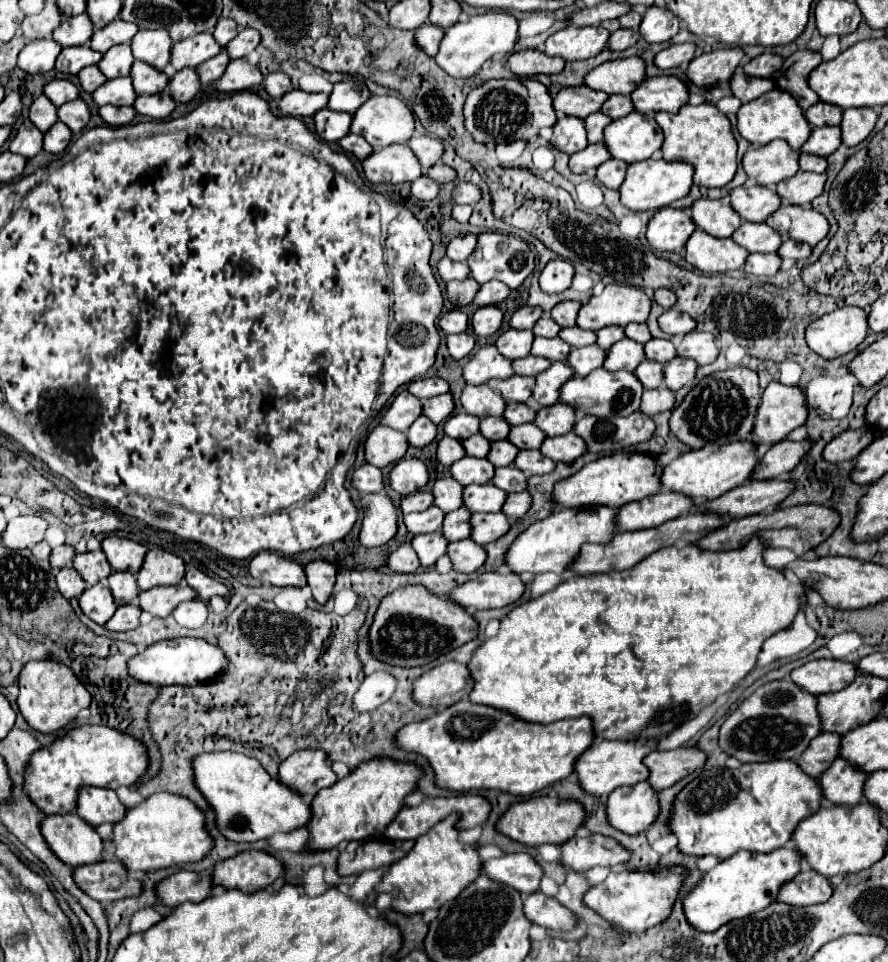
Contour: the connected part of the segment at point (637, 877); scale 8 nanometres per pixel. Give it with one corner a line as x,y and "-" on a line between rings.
658,866
652,872
610,872
604,882
590,888
584,902
594,908
602,918
620,926
624,932
644,932
660,922
664,922
678,898
684,878
690,874
686,866

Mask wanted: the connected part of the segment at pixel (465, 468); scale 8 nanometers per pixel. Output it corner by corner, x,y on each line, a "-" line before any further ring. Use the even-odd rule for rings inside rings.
464,456
462,460
458,460
456,464
452,464
452,476
462,484
488,484
492,482
494,476
494,464
488,462
488,458
472,458
472,456

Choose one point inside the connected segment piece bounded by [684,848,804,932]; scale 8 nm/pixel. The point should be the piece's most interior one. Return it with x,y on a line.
748,882

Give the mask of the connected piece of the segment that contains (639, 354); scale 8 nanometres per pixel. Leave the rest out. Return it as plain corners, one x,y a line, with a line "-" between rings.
620,340
616,342
610,350
608,350
608,358
604,362
604,368
606,370
628,370
628,372
634,372
638,368
638,364
644,360
644,348
642,344
636,344
634,340

